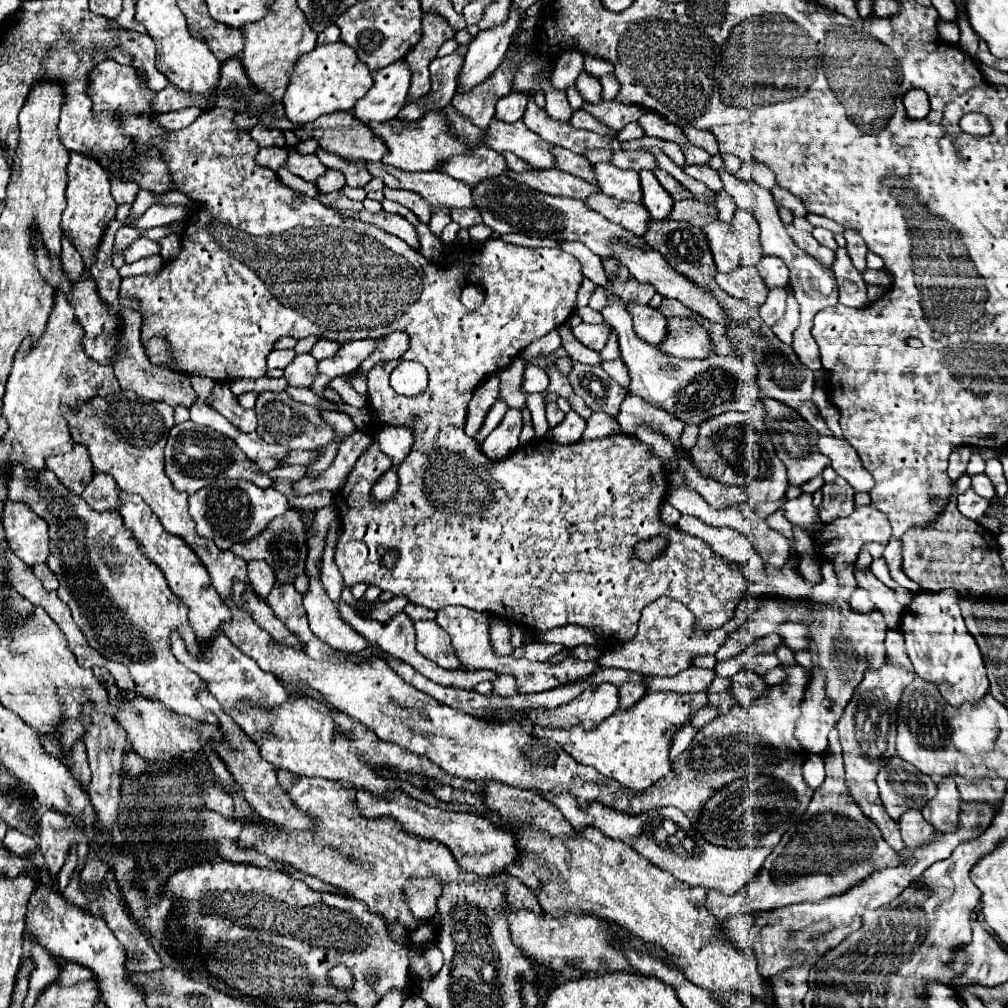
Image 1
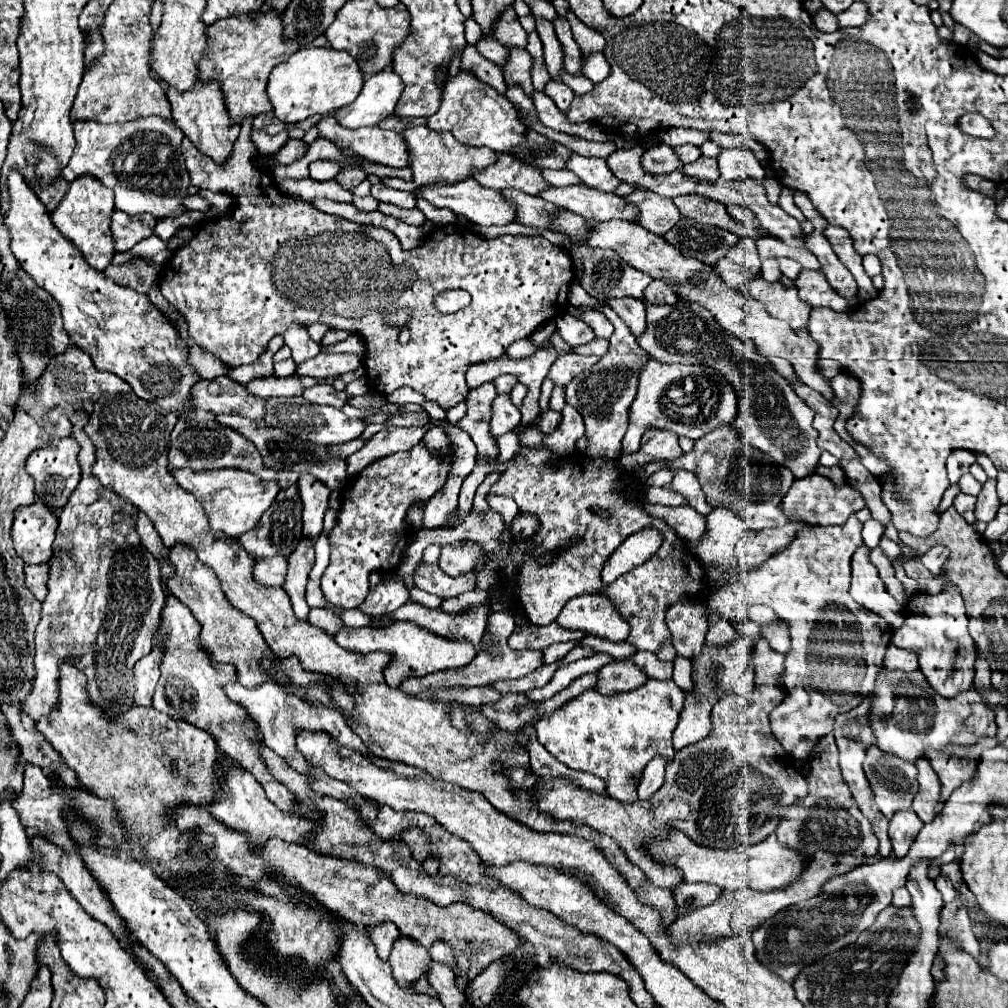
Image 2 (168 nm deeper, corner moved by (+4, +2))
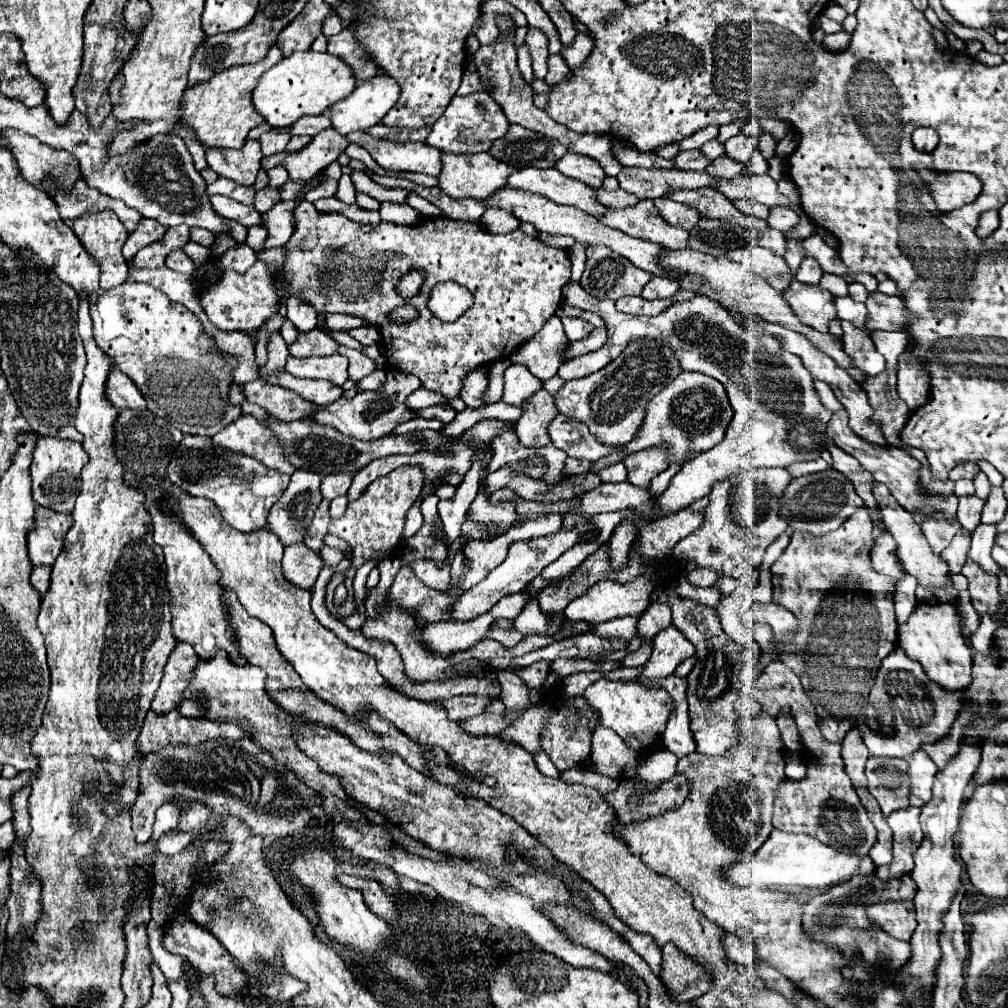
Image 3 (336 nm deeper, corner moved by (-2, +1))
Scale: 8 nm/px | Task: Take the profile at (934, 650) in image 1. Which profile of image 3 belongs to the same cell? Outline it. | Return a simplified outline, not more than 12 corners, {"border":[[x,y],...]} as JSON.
{"border":[[920,603],[898,643],[946,691],[972,681],[952,603]]}

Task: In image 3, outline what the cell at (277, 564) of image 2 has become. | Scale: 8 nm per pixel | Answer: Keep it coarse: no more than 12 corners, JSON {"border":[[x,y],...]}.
{"border":[[304,543],[286,547],[284,577],[302,589],[314,587],[322,555]]}

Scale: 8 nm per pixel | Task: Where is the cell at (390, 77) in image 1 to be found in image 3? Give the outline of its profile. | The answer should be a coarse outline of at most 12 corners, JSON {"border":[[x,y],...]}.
{"border":[[388,75],[328,109],[342,135],[382,121],[400,87]]}

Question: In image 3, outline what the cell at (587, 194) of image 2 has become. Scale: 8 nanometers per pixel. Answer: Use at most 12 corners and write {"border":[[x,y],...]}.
{"border":[[652,199],[608,209],[600,221],[626,235],[688,249],[690,233],[668,225]]}

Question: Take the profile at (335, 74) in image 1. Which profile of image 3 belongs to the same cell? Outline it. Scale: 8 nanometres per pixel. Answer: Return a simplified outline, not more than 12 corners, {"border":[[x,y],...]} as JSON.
{"border":[[296,51],[260,75],[272,127],[322,115],[356,87],[328,53]]}

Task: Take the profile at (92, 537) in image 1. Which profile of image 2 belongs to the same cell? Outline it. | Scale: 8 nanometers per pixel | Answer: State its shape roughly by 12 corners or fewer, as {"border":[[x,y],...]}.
{"border":[[166,594],[156,632],[164,656],[152,706],[218,740],[290,812],[264,768],[246,712],[222,690],[230,664],[210,660],[200,624]]}

